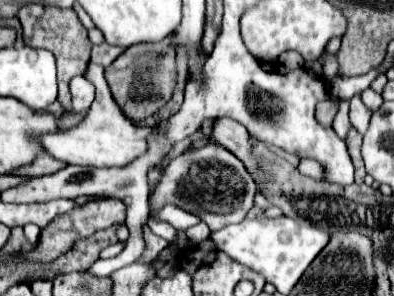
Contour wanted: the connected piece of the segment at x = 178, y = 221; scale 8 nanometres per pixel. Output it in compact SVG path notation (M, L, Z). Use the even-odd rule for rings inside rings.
M166 204L166 206L162 206L160 210L154 210L154 212L150 214L150 218L168 222L168 224L172 224L176 230L186 230L186 228L190 228L190 226L194 226L194 224L200 222L200 218L198 218L196 214L190 214L190 212L182 210L182 208L178 208L176 204Z

